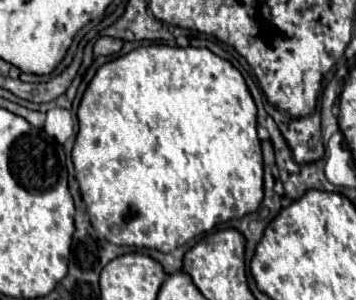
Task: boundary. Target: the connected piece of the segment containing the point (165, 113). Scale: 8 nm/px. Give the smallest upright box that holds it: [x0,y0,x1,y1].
[72,44,262,252]

